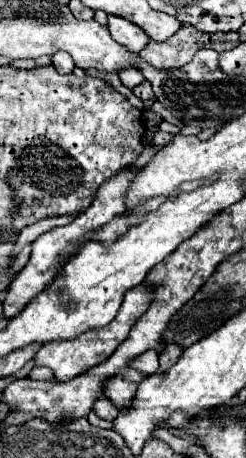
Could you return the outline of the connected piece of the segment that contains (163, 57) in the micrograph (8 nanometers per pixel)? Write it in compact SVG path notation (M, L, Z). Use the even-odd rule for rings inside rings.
M182 26L180 32L176 32L176 36L170 36L164 42L150 40L150 44L140 52L140 56L156 68L180 68L182 64L192 60L192 56L198 50L206 46L218 48L220 46L218 36L212 36L212 34L204 36L204 32L192 26Z

